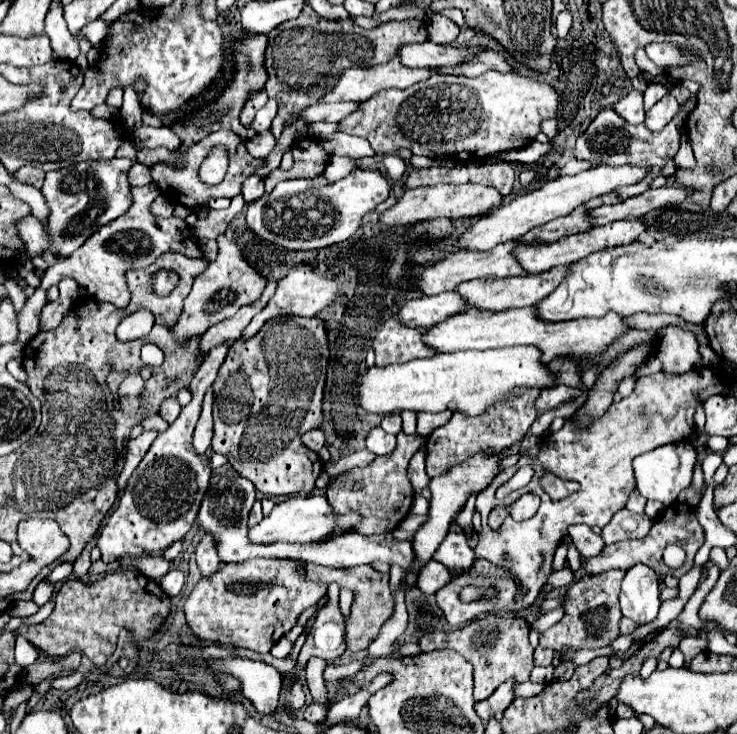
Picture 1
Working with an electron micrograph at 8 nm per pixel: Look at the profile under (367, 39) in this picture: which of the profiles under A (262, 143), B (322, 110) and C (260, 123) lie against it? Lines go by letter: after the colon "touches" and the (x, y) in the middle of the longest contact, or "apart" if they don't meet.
A: touches (273, 134)
B: touches (309, 106)
C: touches (276, 110)

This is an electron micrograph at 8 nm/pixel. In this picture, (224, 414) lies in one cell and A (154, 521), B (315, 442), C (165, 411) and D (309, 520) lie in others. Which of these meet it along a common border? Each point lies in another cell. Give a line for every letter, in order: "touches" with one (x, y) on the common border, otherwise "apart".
A: touches (221, 364)
B: touches (307, 445)
C: apart
D: touches (298, 494)

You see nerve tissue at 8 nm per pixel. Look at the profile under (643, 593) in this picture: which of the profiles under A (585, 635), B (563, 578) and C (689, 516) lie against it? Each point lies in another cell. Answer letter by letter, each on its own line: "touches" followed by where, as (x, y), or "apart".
A: touches (619, 593)
B: apart
C: touches (647, 566)

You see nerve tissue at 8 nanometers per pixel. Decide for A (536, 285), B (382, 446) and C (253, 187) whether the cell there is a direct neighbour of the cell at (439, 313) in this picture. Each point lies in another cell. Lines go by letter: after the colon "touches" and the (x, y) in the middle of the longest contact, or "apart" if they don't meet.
A: touches (464, 298)
B: apart
C: apart

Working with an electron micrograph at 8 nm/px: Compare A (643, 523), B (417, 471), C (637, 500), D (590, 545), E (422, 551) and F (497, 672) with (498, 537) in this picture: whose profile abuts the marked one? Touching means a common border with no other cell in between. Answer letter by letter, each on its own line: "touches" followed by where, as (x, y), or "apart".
A: touches (611, 517)
B: apart
C: touches (628, 496)
D: touches (578, 523)
E: touches (488, 483)
F: touches (477, 618)

